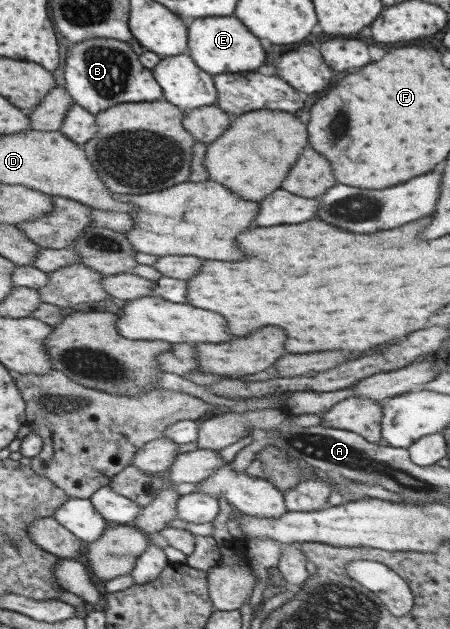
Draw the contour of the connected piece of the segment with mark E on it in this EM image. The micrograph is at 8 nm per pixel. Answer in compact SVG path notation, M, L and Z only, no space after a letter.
M214 16L192 20L188 26L187 55L210 75L255 71L264 62L264 52L256 40L234 16Z

